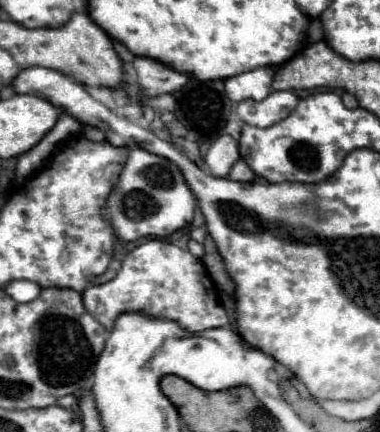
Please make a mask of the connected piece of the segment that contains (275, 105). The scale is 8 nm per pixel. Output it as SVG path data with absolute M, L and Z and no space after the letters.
M289 90L283 92L271 92L265 100L255 102L255 100L245 100L237 104L237 116L251 126L259 128L269 128L271 124L277 124L283 120L283 116L289 116L295 110L297 96Z

